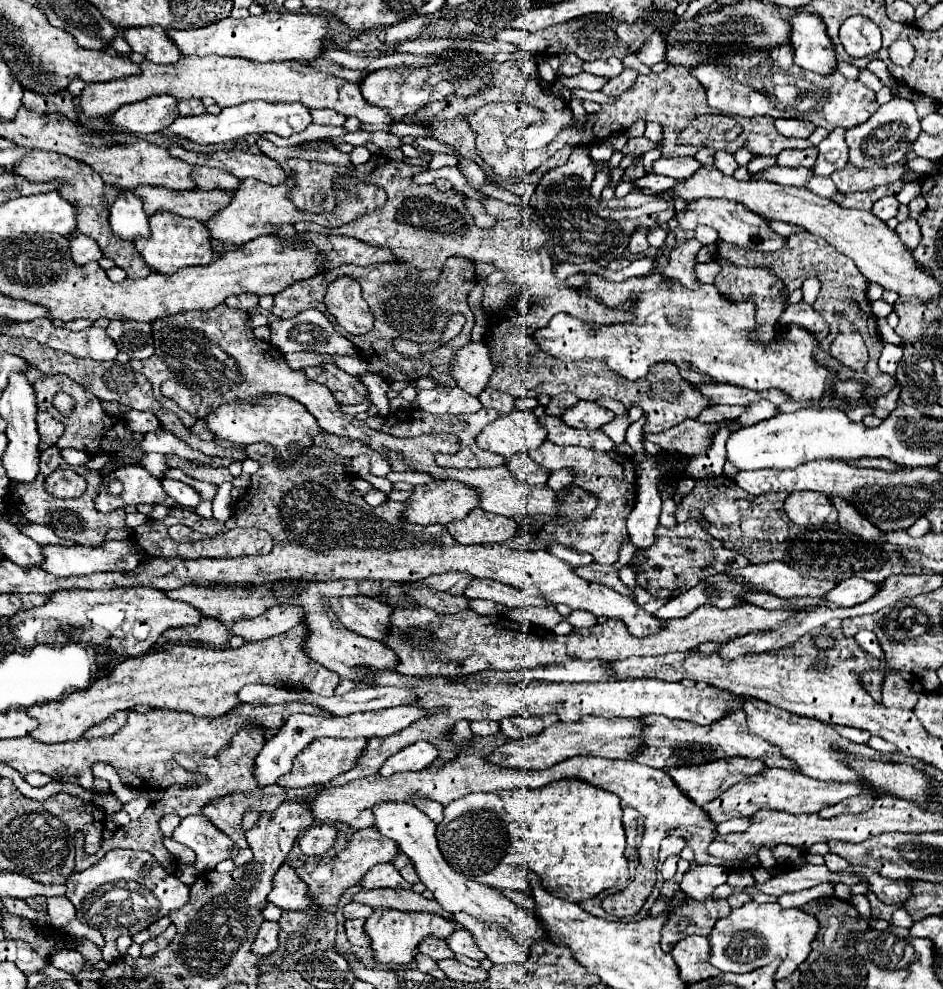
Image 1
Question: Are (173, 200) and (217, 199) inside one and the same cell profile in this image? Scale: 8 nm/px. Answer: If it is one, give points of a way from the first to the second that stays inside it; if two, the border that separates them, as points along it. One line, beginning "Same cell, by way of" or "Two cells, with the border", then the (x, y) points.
Same cell, by way of (195, 198)

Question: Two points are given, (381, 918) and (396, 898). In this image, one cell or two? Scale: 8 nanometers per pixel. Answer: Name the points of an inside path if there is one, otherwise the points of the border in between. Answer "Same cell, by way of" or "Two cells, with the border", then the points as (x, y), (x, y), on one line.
Two cells, with the border (374, 908), (389, 907), (392, 909), (399, 909), (400, 911), (407, 912), (435, 913), (441, 915), (442, 917), (445, 917), (446, 919), (452, 920)

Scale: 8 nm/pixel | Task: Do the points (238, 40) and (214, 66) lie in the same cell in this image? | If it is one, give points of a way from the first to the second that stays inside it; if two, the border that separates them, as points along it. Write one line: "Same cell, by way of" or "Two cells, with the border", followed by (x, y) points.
Two cells, with the border (181, 54), (189, 56), (204, 56), (214, 54), (219, 56), (242, 58), (248, 61), (255, 61), (258, 63), (286, 61), (307, 62)

